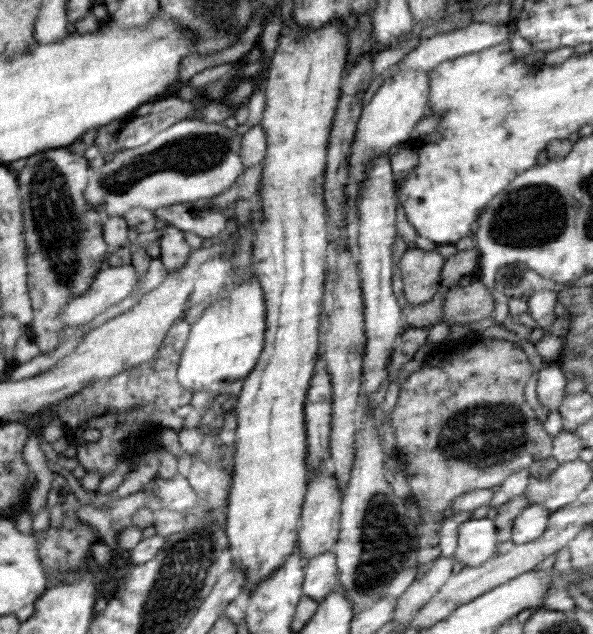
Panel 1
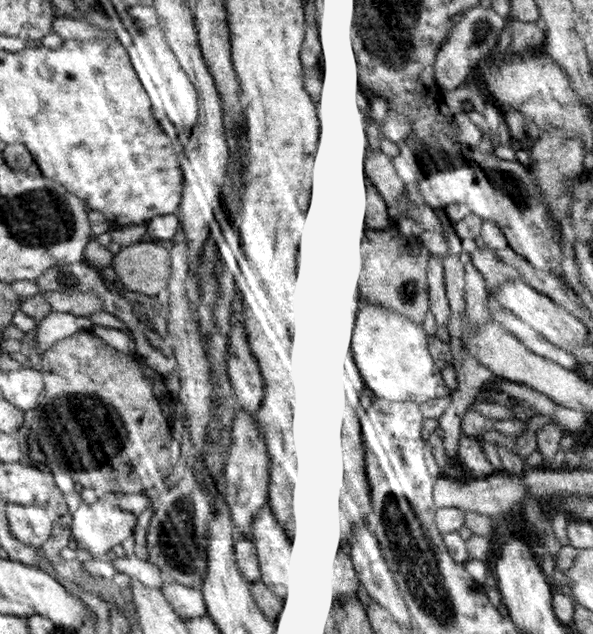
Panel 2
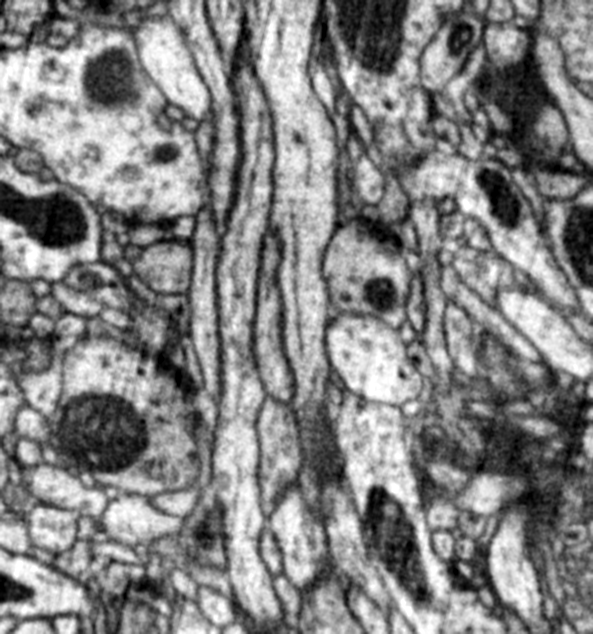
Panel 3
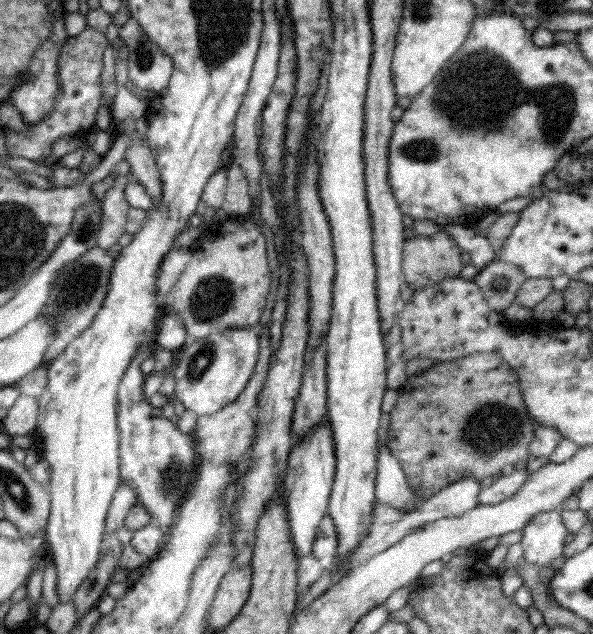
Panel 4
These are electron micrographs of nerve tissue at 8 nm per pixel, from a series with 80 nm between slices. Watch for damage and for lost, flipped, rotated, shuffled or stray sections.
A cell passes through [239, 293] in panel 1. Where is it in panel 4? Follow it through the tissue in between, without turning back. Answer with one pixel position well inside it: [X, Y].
[216, 368]

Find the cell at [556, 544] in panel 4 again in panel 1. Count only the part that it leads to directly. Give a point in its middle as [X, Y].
[527, 526]

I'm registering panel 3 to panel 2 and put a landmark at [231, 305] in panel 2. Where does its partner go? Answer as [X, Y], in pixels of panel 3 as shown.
[258, 306]

